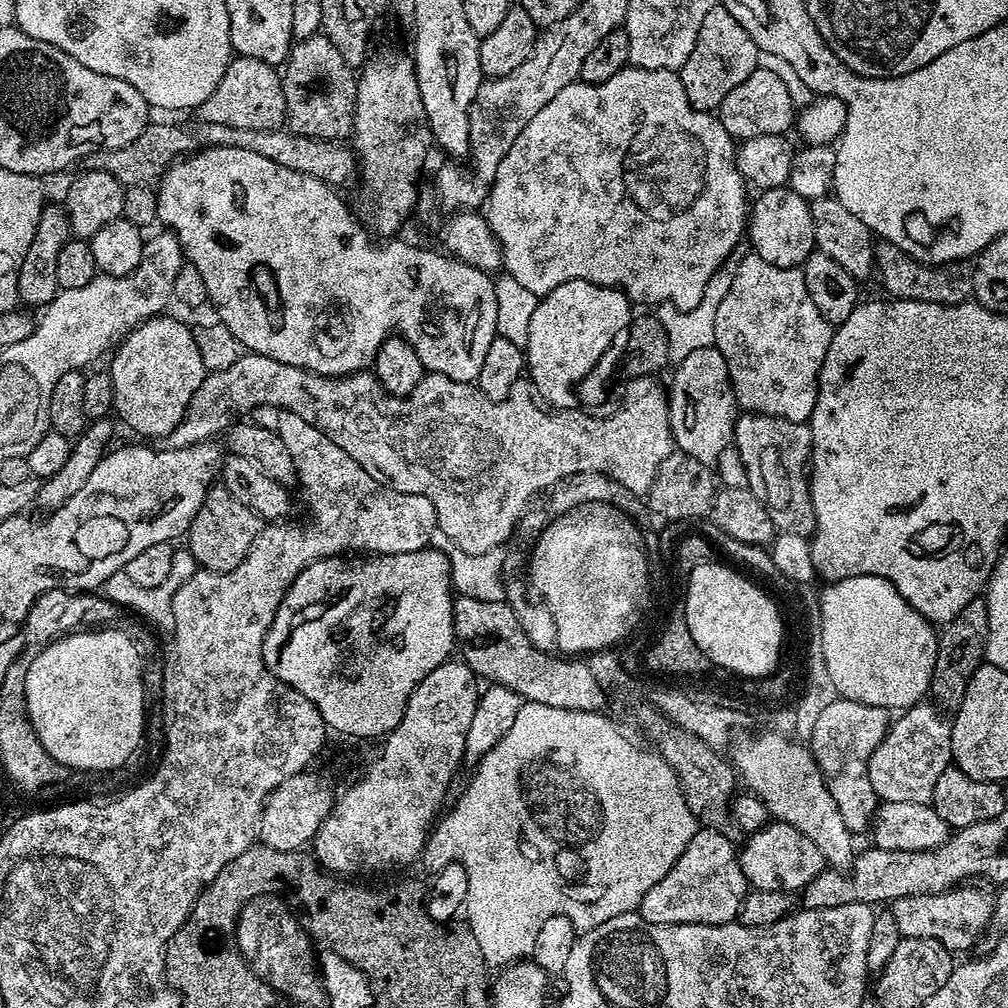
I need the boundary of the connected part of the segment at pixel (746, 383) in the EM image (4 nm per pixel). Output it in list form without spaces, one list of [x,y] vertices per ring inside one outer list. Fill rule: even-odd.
[[[747,255],[736,260],[732,285],[726,298],[722,298],[722,306],[718,306],[718,318],[714,318],[714,346],[722,358],[726,358],[736,403],[745,413],[759,412],[762,416],[777,416],[780,420],[803,425],[812,419],[822,362],[826,350],[830,350],[834,328],[822,318],[818,306],[814,306],[814,298],[810,298],[810,290],[806,290],[806,278],[800,268],[770,266],[770,262],[758,255]]]

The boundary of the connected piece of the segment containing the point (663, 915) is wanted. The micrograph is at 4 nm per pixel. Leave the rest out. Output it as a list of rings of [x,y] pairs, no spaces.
[[[701,827],[690,838],[686,850],[678,858],[678,862],[658,882],[658,886],[650,886],[648,893],[642,898],[638,909],[640,919],[648,924],[730,924],[739,917],[744,897],[750,891],[748,879],[740,865],[737,845],[732,845],[729,837],[723,836],[712,828]]]

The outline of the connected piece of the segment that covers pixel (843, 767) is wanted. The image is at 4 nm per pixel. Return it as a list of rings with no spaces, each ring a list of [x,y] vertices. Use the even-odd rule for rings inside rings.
[[[839,697],[838,700],[816,721],[814,730],[808,739],[808,747],[819,768],[828,768],[827,784],[840,784],[840,776],[848,772],[852,776],[852,792],[856,792],[856,768],[868,768],[867,760],[884,740],[891,725],[889,709],[864,705],[858,701]]]

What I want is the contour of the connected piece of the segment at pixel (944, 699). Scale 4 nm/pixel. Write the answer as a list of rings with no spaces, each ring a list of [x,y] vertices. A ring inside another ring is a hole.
[[[977,598],[938,632],[935,676],[932,679],[930,696],[941,709],[954,710],[970,686],[970,678],[978,666],[985,663],[984,647],[988,644],[988,601]]]

